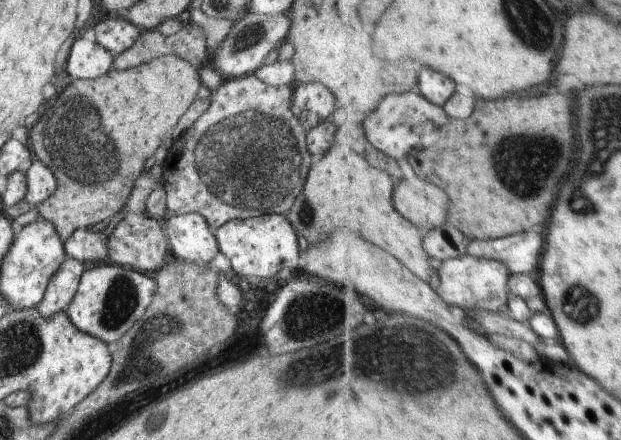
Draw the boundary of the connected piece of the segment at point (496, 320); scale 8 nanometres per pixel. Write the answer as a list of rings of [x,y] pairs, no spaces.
[[[471,310],[466,312],[468,316],[483,328],[487,334],[502,334],[513,338],[525,340],[529,344],[539,346],[543,338],[533,331],[533,328],[527,328],[523,322],[513,320],[507,310],[501,310],[499,314],[487,312],[487,310]]]

